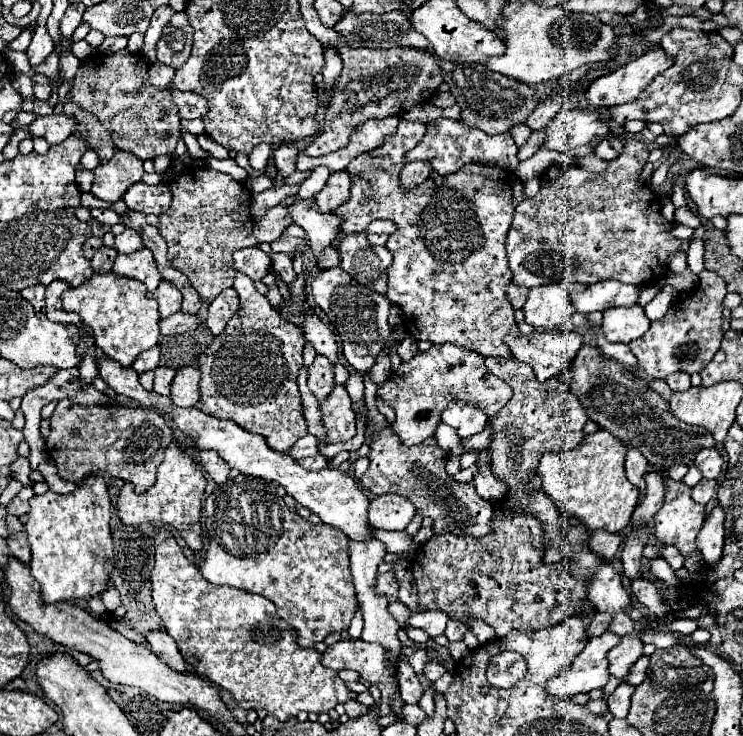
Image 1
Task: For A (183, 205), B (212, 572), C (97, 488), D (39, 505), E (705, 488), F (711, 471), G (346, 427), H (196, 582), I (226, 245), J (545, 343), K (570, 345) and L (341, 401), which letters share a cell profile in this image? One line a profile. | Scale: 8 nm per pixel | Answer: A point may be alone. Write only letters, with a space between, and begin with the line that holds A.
A I
B
C D
E
F
G L
H
J K

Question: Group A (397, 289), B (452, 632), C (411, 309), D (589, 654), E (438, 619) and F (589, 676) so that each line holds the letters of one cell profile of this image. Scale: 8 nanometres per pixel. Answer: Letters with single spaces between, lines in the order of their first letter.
A C
B
D F
E

